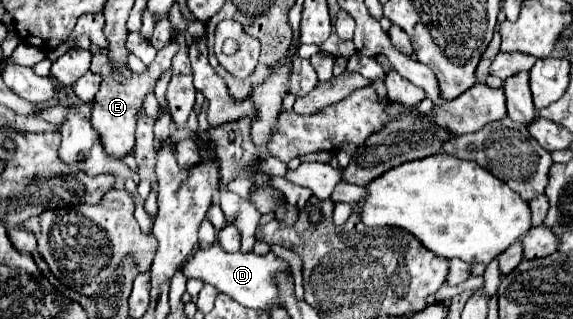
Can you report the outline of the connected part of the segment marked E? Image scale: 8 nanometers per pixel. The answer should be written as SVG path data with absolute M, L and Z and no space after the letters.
M169 42L167 46L163 46L157 52L155 60L147 66L145 72L133 72L129 68L117 68L115 72L111 72L113 66L111 66L109 56L107 54L93 54L90 70L101 76L101 88L99 88L99 92L95 94L95 100L93 100L91 124L101 134L103 146L105 146L109 156L119 160L121 156L133 152L133 146L135 146L135 126L137 126L139 114L143 110L145 96L155 90L155 84L161 78L161 74L171 68L171 58L177 54L177 50L179 50L177 42Z

